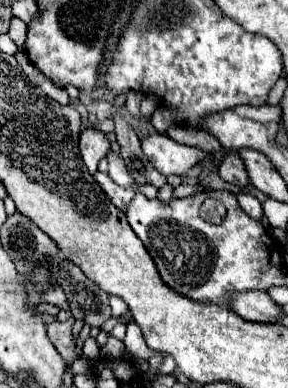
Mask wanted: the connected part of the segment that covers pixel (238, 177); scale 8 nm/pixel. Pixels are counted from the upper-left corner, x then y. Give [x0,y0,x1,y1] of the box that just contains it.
[218,151,250,187]

